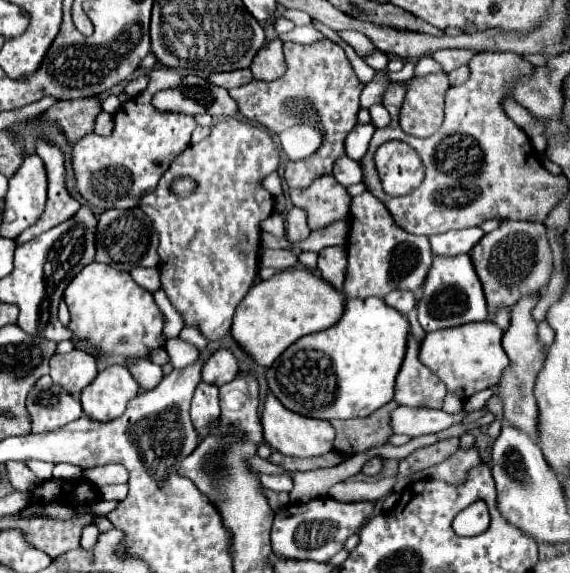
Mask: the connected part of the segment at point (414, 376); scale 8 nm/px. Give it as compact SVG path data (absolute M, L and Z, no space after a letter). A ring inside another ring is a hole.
M411 333L407 337L407 353L397 375L395 385L395 401L399 405L415 405L415 407L441 407L447 395L443 383L419 361L421 343Z

